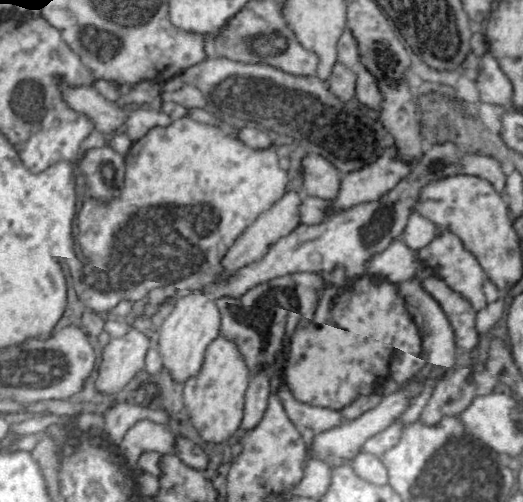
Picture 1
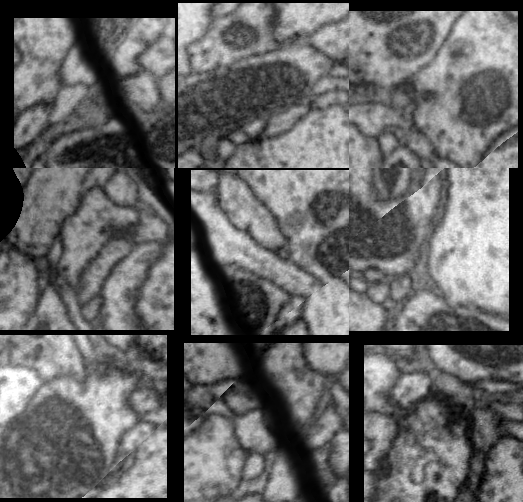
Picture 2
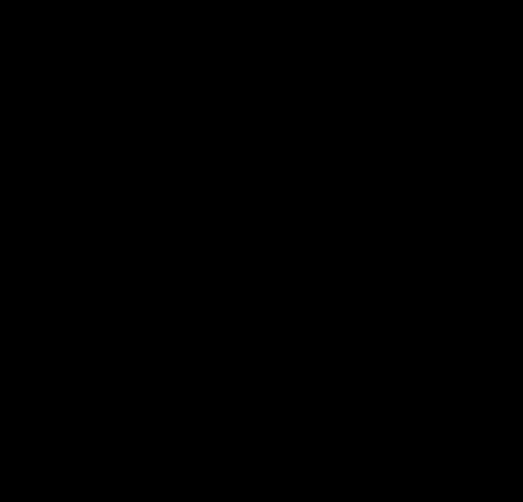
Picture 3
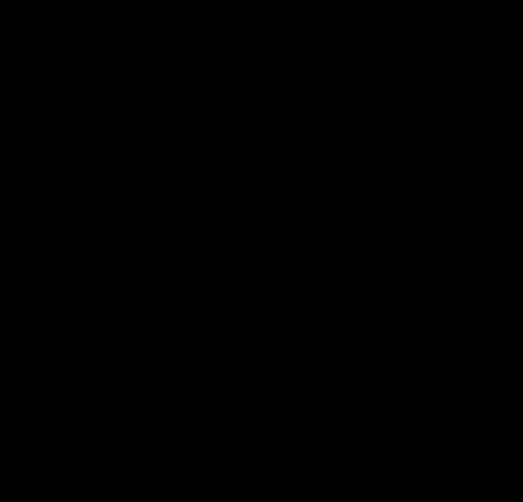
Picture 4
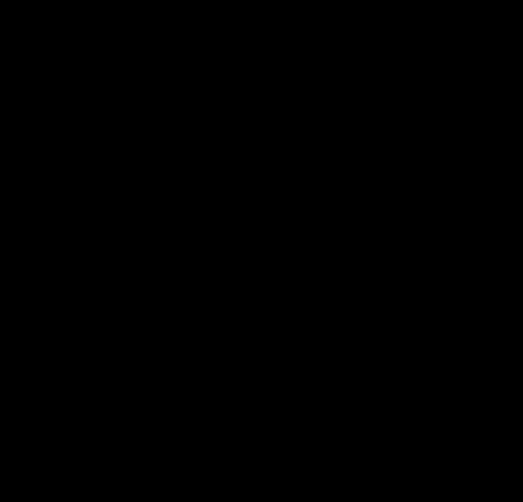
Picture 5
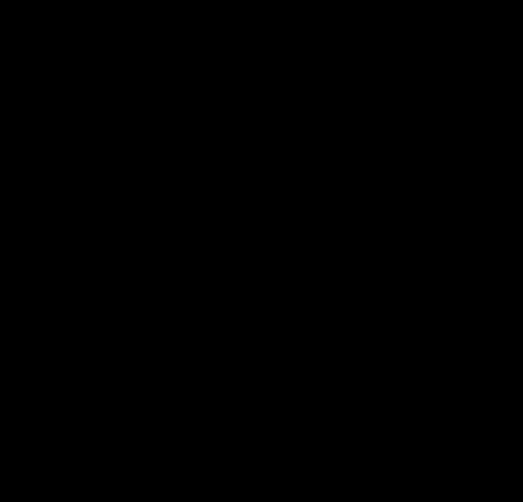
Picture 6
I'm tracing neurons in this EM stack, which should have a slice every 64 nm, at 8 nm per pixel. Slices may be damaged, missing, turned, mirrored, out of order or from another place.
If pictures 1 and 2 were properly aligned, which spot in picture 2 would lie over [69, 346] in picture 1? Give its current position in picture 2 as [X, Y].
[430, 310]

